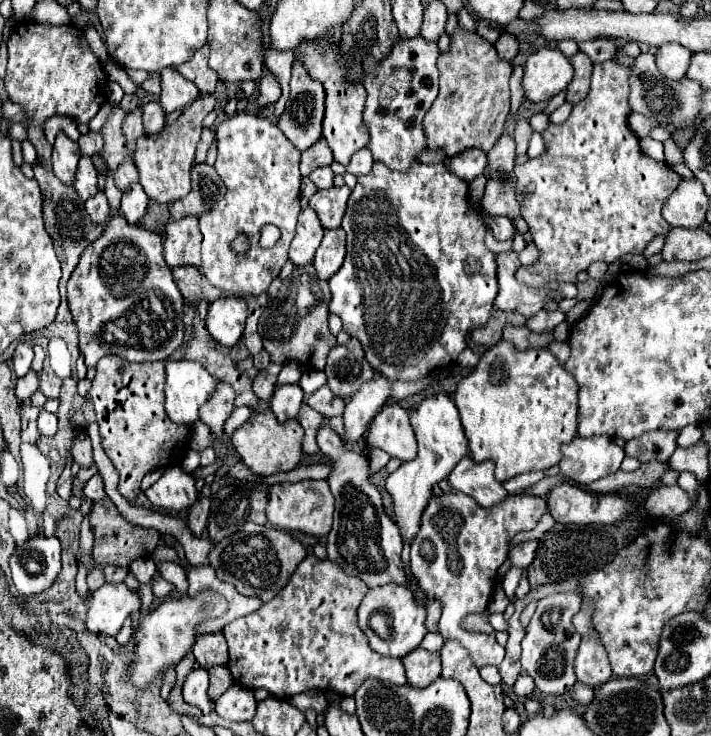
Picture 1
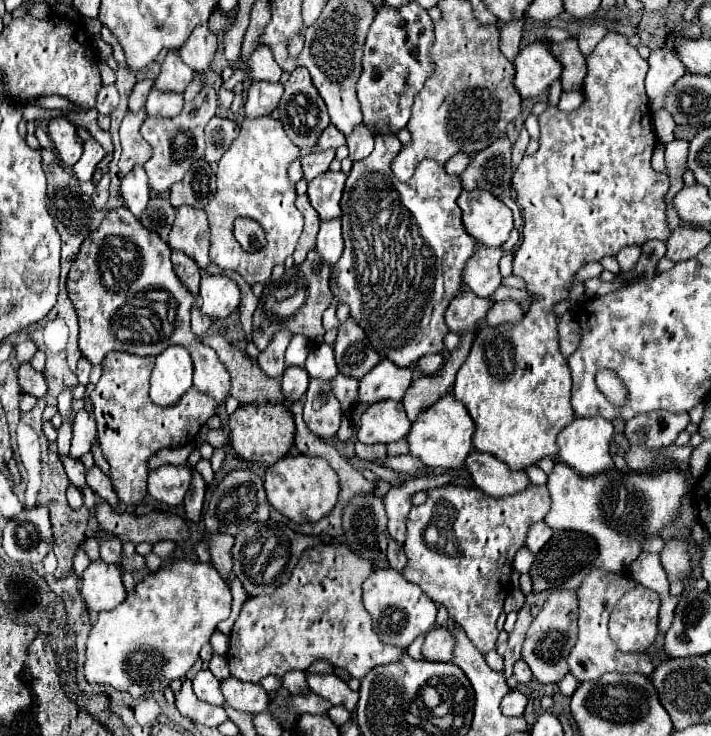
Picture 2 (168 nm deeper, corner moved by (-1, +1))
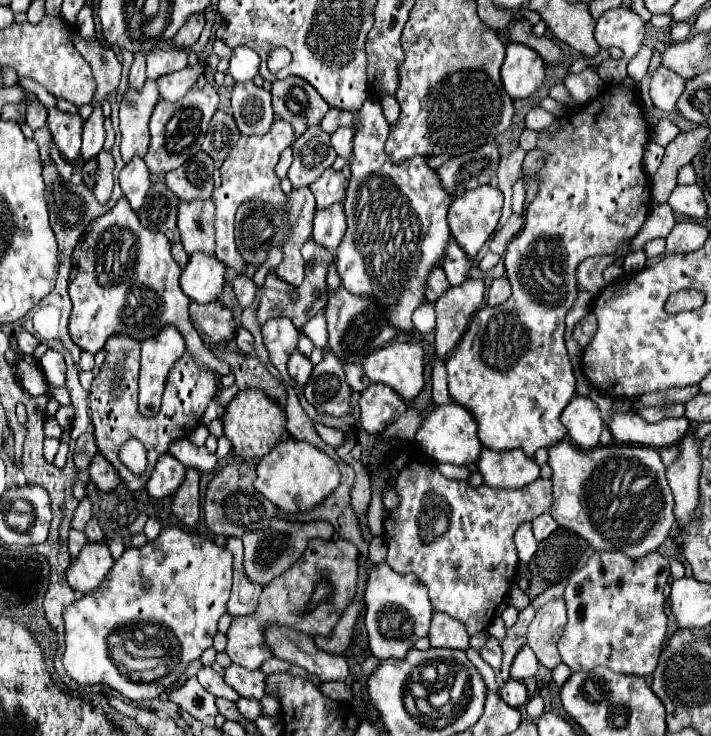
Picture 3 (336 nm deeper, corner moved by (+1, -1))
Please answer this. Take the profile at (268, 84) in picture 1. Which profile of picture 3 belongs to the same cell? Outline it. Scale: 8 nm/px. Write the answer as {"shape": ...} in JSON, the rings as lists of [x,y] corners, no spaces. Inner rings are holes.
{"shape":[[[238,82],[232,90],[232,110],[238,130],[246,136],[264,134],[274,122],[270,92],[252,82]]]}

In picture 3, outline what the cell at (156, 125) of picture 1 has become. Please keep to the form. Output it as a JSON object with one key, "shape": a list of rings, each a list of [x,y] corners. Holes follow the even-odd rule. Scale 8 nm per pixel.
{"shape":[[[198,62],[196,68],[184,68],[180,72],[168,74],[164,78],[158,80],[158,94],[160,100],[168,100],[168,102],[178,102],[180,98],[184,98],[184,94],[192,88],[192,84],[196,82],[196,78],[204,72],[204,64]]]}

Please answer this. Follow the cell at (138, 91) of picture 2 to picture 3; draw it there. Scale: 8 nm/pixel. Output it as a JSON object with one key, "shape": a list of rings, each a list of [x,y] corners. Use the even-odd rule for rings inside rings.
{"shape":[[[134,54],[134,64],[130,70],[130,86],[136,86],[140,90],[140,86],[144,86],[146,82],[146,62],[144,62],[144,54]]]}

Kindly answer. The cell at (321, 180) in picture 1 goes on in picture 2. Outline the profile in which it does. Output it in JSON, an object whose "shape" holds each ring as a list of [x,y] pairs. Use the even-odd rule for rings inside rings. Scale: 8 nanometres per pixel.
{"shape":[[[312,148],[310,154],[302,156],[300,164],[302,164],[302,172],[304,172],[304,180],[310,182],[314,180],[316,176],[324,174],[330,166],[334,158],[334,150],[320,150],[320,148]]]}

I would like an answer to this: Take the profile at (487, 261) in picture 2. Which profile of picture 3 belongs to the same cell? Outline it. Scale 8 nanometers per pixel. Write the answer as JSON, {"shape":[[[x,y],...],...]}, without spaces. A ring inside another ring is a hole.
{"shape":[[[456,240],[450,242],[446,250],[446,258],[444,258],[444,272],[446,272],[446,278],[452,282],[452,286],[464,284],[468,280],[470,268],[476,268],[476,262],[464,256],[464,250],[460,248]]]}

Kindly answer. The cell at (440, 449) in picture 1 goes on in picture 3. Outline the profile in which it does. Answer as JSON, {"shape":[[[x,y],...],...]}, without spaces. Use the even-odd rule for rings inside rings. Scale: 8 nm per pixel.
{"shape":[[[450,402],[450,404],[444,404],[444,406],[436,406],[434,410],[430,410],[418,432],[416,432],[416,444],[420,448],[420,452],[428,458],[432,458],[434,462],[442,464],[442,462],[450,462],[450,464],[456,464],[456,466],[464,466],[464,464],[472,464],[478,460],[478,454],[482,450],[482,444],[476,436],[476,420],[472,422],[472,414],[456,404],[456,402]]]}

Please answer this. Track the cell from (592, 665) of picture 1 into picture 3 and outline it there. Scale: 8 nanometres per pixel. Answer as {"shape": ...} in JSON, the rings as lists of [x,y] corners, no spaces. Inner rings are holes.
{"shape":[[[594,552],[588,560],[588,564],[576,572],[570,580],[568,580],[568,586],[564,590],[564,600],[566,600],[566,608],[568,608],[568,624],[564,628],[564,634],[558,642],[558,650],[560,650],[560,656],[562,656],[562,662],[572,670],[572,672],[580,672],[580,670],[594,670],[596,666],[606,666],[614,672],[620,672],[620,674],[634,674],[634,676],[650,676],[656,666],[658,666],[658,656],[660,656],[660,650],[662,650],[662,644],[666,640],[666,614],[664,614],[664,586],[666,586],[666,578],[668,578],[668,562],[666,558],[662,558],[658,552],[652,552],[652,554],[646,554],[644,558],[628,558],[626,554],[622,552]]]}

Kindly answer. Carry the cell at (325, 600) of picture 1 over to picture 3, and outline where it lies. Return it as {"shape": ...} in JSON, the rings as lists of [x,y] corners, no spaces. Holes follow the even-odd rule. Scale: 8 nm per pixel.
{"shape":[[[312,540],[308,542],[308,548],[300,556],[296,564],[292,564],[280,578],[274,578],[264,590],[258,600],[256,612],[248,616],[236,616],[226,632],[228,648],[226,654],[230,656],[232,664],[244,666],[246,670],[260,670],[260,666],[274,658],[268,642],[266,642],[266,630],[270,626],[288,626],[300,634],[308,636],[324,636],[330,638],[332,630],[338,626],[340,618],[352,604],[356,596],[356,582],[358,582],[358,548],[352,542],[346,540]],[[320,582],[328,582],[332,588],[330,596],[322,602],[318,602],[314,608],[308,608],[308,602],[312,600],[312,594]]]}

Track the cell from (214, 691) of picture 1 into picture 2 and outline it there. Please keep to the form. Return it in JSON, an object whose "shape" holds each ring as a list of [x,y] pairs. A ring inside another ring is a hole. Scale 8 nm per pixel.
{"shape":[[[214,654],[208,664],[210,664],[210,670],[212,670],[220,680],[224,680],[224,678],[230,676],[230,670],[228,670],[228,664],[226,664],[226,658],[224,658],[224,656]]]}

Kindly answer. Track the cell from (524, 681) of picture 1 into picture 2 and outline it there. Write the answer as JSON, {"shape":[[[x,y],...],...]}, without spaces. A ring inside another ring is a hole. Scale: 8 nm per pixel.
{"shape":[[[518,660],[516,662],[516,666],[514,666],[514,678],[518,680],[518,682],[530,682],[532,680],[532,670],[528,668],[528,664],[524,662],[524,660]]]}

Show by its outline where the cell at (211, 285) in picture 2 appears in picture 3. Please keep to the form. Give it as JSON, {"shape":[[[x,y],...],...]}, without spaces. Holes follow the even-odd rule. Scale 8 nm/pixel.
{"shape":[[[194,254],[180,276],[180,288],[190,300],[208,304],[222,296],[224,274],[226,266],[220,264],[220,260],[206,254]]]}

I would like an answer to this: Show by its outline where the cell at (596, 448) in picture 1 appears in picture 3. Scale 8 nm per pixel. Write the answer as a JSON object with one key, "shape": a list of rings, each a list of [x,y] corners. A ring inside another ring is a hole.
{"shape":[[[574,396],[572,402],[566,406],[566,410],[560,416],[562,424],[568,430],[570,442],[582,450],[594,450],[600,444],[600,434],[604,430],[604,422],[600,418],[598,406],[584,396]]]}

